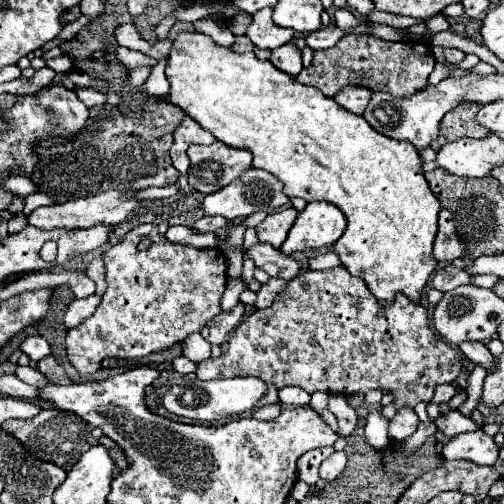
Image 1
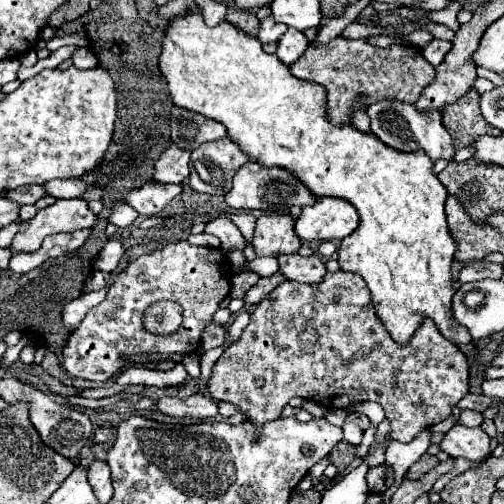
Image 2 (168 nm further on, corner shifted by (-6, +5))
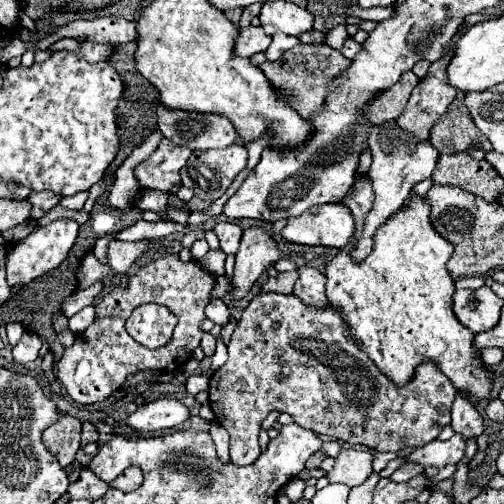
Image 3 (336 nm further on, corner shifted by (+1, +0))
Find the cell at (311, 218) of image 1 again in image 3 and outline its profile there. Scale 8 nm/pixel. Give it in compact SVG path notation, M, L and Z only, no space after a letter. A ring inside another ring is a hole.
M328 203L328 205L312 207L304 211L300 217L288 219L286 227L282 229L282 237L290 243L322 245L322 247L336 247L336 249L342 249L350 241L352 233L354 233L354 219L344 203Z

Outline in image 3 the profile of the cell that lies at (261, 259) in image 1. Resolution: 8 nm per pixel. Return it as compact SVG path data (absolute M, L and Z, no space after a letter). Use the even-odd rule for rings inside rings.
M308 265L298 267L298 273L300 273L300 277L296 281L294 295L300 297L308 307L314 307L314 309L326 307L328 305L328 299L324 293L326 275L314 267L308 267Z

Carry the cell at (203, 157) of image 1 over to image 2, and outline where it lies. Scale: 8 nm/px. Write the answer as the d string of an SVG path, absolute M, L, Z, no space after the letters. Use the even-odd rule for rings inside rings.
M229 136L205 142L191 152L189 186L195 192L227 194L233 174L245 162L249 162L249 156Z

